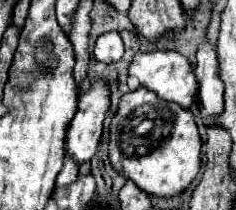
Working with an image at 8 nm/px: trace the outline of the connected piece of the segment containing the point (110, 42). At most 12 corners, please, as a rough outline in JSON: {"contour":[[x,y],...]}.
{"contour":[[103,33],[93,49],[97,61],[123,57],[121,35]]}

